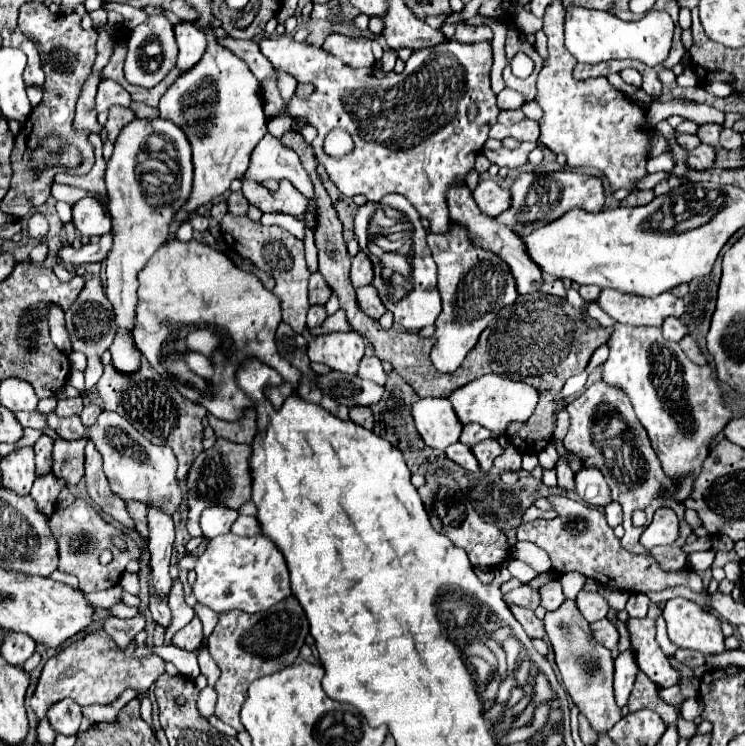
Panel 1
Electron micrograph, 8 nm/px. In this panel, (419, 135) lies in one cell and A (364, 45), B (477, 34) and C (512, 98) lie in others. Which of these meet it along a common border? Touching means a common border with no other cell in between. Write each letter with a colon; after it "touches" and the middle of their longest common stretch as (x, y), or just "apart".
A: touches (344, 62)
B: touches (470, 43)
C: touches (496, 102)

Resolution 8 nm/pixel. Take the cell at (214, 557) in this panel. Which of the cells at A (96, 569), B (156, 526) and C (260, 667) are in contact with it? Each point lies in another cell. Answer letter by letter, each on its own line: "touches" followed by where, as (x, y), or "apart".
A: apart
B: apart
C: touches (256, 612)

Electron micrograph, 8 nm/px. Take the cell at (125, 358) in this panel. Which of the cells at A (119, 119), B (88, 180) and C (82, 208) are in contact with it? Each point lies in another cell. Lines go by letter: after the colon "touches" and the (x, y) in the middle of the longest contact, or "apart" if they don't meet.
A: touches (122, 127)
B: touches (105, 183)
C: touches (110, 218)

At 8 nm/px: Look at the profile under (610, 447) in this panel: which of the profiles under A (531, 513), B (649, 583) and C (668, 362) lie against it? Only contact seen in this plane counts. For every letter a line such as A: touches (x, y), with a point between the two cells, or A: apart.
A: apart
B: touches (651, 556)
C: touches (642, 427)

